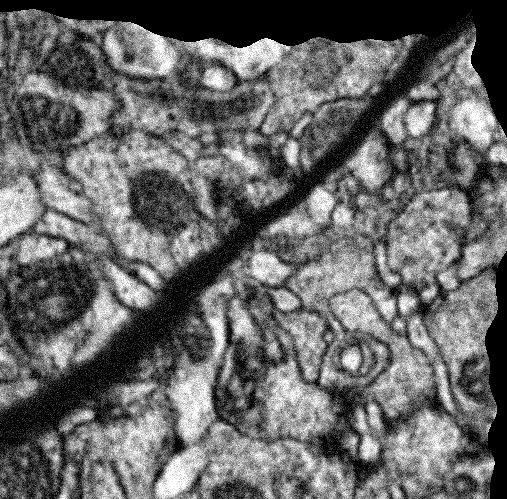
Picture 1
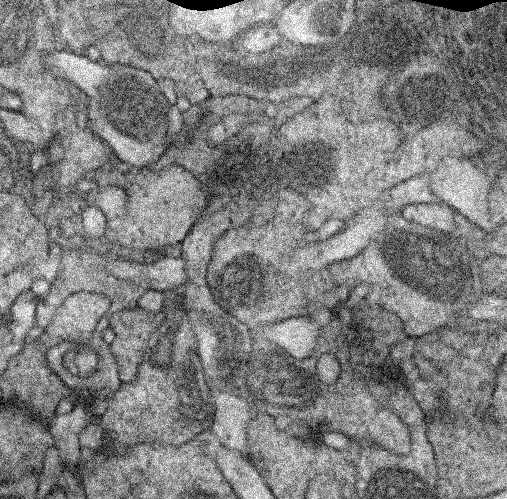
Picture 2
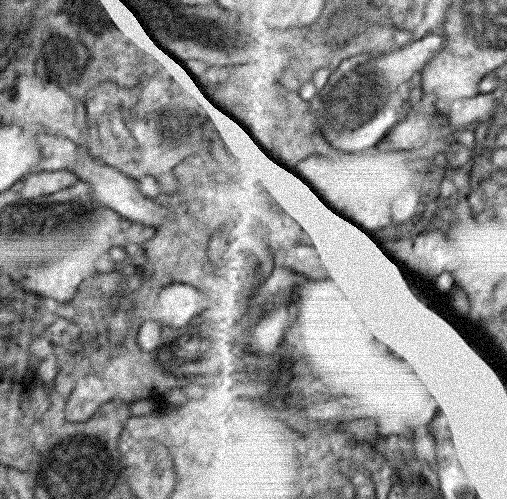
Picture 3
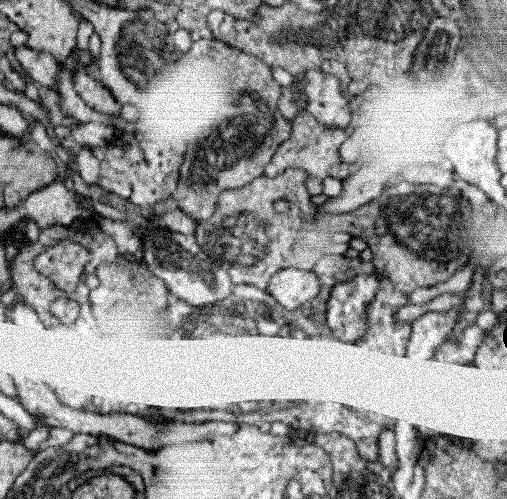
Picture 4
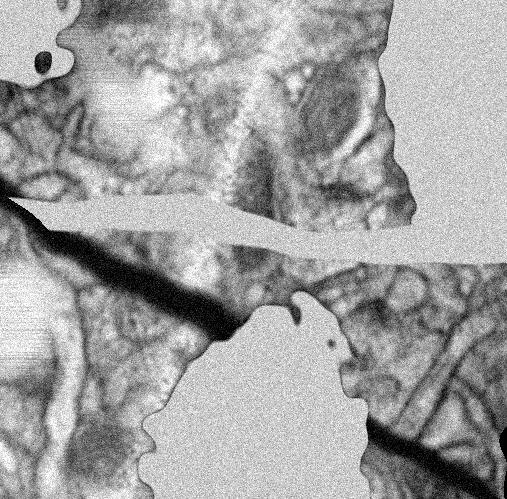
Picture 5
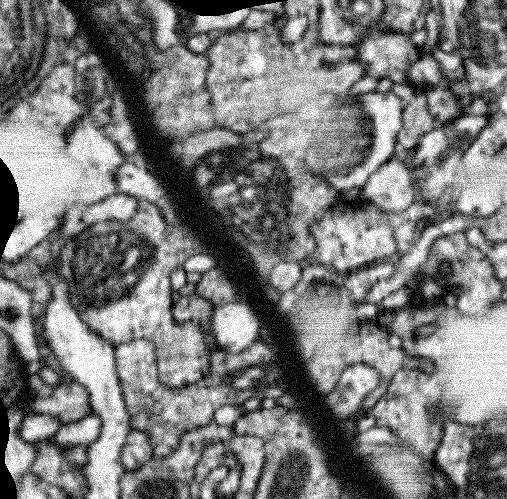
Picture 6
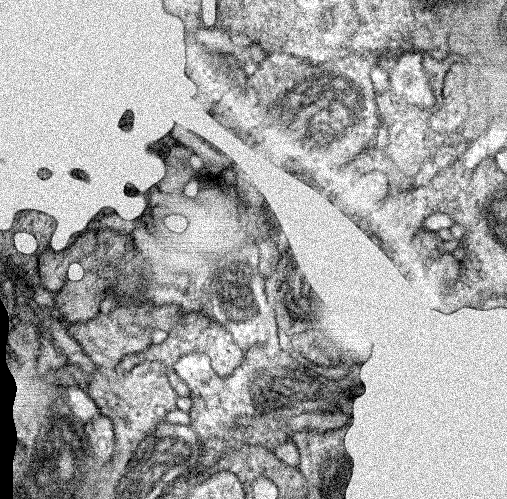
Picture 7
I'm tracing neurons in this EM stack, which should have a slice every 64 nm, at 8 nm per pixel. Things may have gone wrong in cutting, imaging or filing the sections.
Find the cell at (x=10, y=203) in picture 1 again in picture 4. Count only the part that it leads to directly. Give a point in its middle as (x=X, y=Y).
(x=472, y=147)

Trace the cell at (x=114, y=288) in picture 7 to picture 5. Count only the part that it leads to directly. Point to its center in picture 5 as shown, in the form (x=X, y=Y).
(x=445, y=307)

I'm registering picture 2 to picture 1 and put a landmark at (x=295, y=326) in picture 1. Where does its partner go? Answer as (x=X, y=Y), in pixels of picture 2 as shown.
(x=142, y=326)

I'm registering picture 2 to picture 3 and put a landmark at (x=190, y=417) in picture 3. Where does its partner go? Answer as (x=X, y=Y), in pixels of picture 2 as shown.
(x=288, y=449)

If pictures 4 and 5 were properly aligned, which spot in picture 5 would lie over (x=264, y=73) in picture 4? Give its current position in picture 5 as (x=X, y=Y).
(x=225, y=70)

